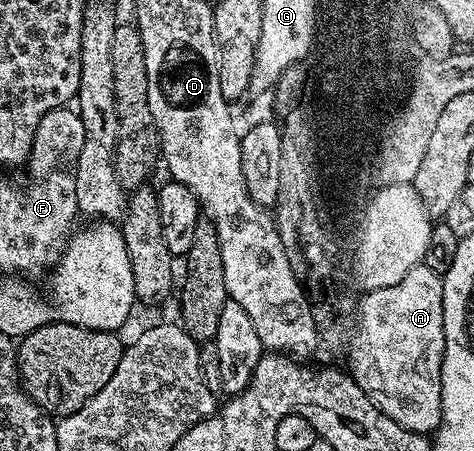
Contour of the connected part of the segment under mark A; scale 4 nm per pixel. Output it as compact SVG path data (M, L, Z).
M425 263L403 274L395 286L374 288L358 303L357 325L348 345L347 372L387 418L412 432L436 433L441 424L443 334L442 277Z

